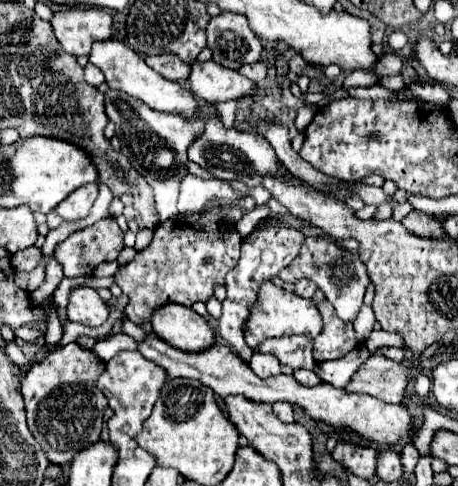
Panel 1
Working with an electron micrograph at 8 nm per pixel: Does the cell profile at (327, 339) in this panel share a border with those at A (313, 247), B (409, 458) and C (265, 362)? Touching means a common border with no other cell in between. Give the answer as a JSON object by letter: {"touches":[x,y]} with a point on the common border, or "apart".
{"A":{"touches":[336,312]},"B":"apart","C":"apart"}

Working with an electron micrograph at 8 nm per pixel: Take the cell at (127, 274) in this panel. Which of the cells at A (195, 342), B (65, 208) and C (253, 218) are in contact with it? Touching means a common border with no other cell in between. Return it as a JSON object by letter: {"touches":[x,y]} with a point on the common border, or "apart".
{"A":{"touches":[168,304]},"B":"apart","C":{"touches":[237,232]}}

